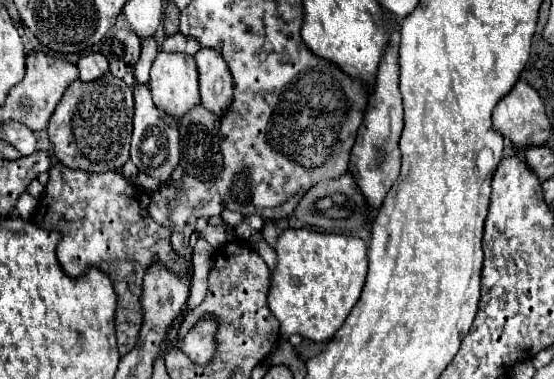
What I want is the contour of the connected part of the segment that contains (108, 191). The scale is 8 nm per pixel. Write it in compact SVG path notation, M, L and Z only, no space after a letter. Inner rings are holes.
M57 163L51 169L47 193L39 201L39 213L35 213L31 219L43 229L61 231L59 263L67 275L77 279L89 267L97 267L117 285L115 331L121 355L127 355L135 347L143 325L141 293L147 267L153 263L163 263L177 275L183 275L185 271L191 273L191 265L173 253L169 241L171 233L149 217L147 203L149 195L137 193L137 189L117 171L93 175L87 171L73 171ZM125 283L129 283L129 291L125 291Z

